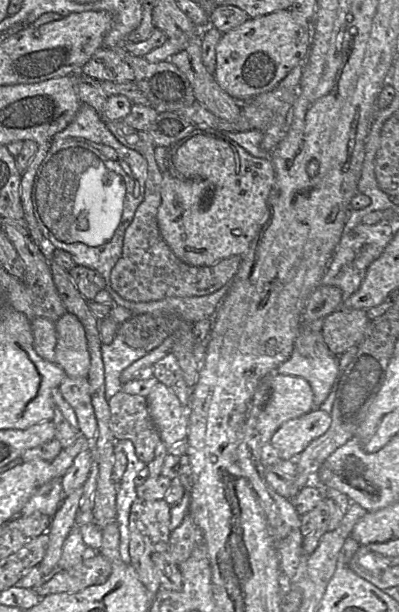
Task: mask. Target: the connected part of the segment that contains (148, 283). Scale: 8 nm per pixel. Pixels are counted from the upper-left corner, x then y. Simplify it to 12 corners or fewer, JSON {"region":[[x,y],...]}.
{"region":[[105,121],[148,164],[109,285],[125,300],[208,295],[242,256],[211,266],[177,258],[157,221],[163,173],[149,133]]}

